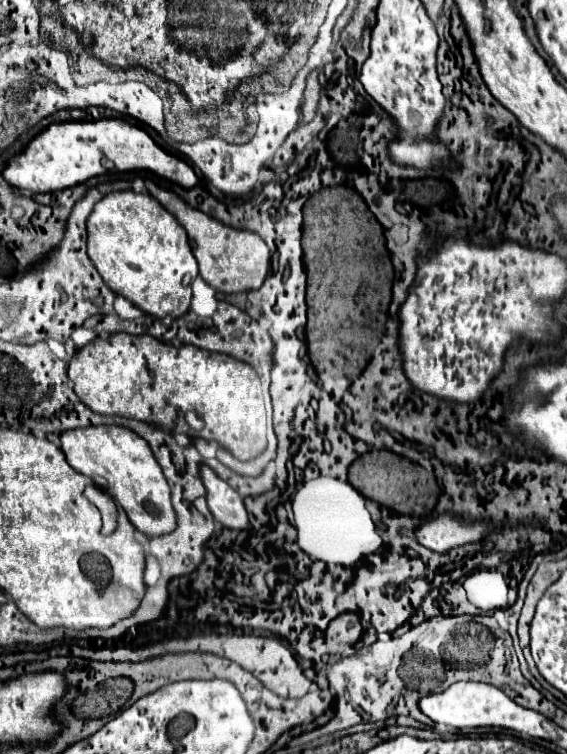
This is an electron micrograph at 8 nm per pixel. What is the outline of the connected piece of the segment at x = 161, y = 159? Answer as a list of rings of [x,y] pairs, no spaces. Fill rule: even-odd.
[[[102,118],[96,122],[54,122],[32,138],[22,152],[12,156],[2,174],[20,190],[56,192],[86,182],[92,176],[130,170],[152,170],[184,188],[192,188],[198,182],[190,164],[164,152],[142,128],[120,118]]]

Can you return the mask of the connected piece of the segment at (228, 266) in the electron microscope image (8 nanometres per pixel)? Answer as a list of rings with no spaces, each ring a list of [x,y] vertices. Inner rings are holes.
[[[144,180],[148,192],[166,208],[170,210],[170,214],[176,216],[176,220],[186,228],[188,238],[190,238],[190,246],[194,252],[194,258],[200,266],[200,276],[214,288],[226,294],[232,292],[244,292],[244,290],[256,290],[262,286],[268,268],[270,268],[270,250],[266,246],[266,242],[250,230],[238,230],[232,226],[226,226],[222,222],[218,222],[216,218],[204,214],[202,210],[196,210],[192,206],[188,206],[184,200],[180,200],[176,194],[172,194],[170,190],[160,188],[158,184],[154,184],[152,180]]]

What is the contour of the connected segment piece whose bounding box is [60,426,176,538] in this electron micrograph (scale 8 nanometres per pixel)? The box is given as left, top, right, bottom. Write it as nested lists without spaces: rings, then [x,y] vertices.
[[[86,426],[60,434],[68,464],[93,482],[128,514],[130,522],[146,536],[162,536],[176,528],[170,488],[148,442],[124,426]]]

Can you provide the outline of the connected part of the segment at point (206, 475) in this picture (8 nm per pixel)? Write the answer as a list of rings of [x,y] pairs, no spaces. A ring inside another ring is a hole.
[[[200,464],[200,476],[206,488],[206,502],[214,520],[226,528],[244,530],[248,526],[248,514],[242,504],[242,496],[206,464]]]

